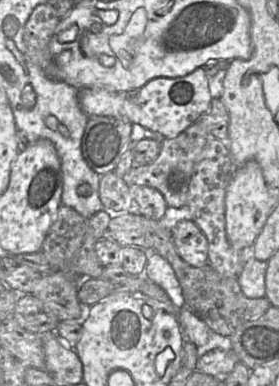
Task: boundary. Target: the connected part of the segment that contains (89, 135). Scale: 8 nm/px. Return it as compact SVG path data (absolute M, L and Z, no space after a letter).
M88 116L81 149L88 166L97 174L113 172L125 152L132 123L113 116Z

